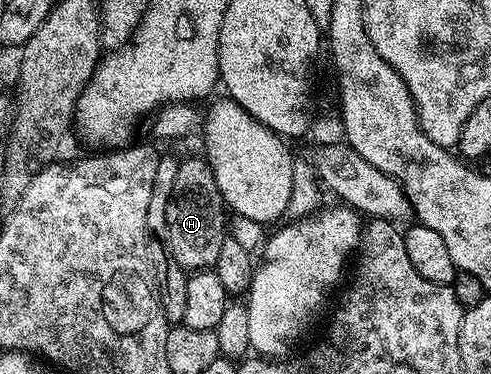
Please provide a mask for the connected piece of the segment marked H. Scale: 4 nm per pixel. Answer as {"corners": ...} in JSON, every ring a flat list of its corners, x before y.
{"corners":[[181,159,177,163,171,200,167,204,167,248,171,258,185,273,193,274,215,267,222,240,226,236,227,217,224,199,218,192,214,172,207,159]]}

